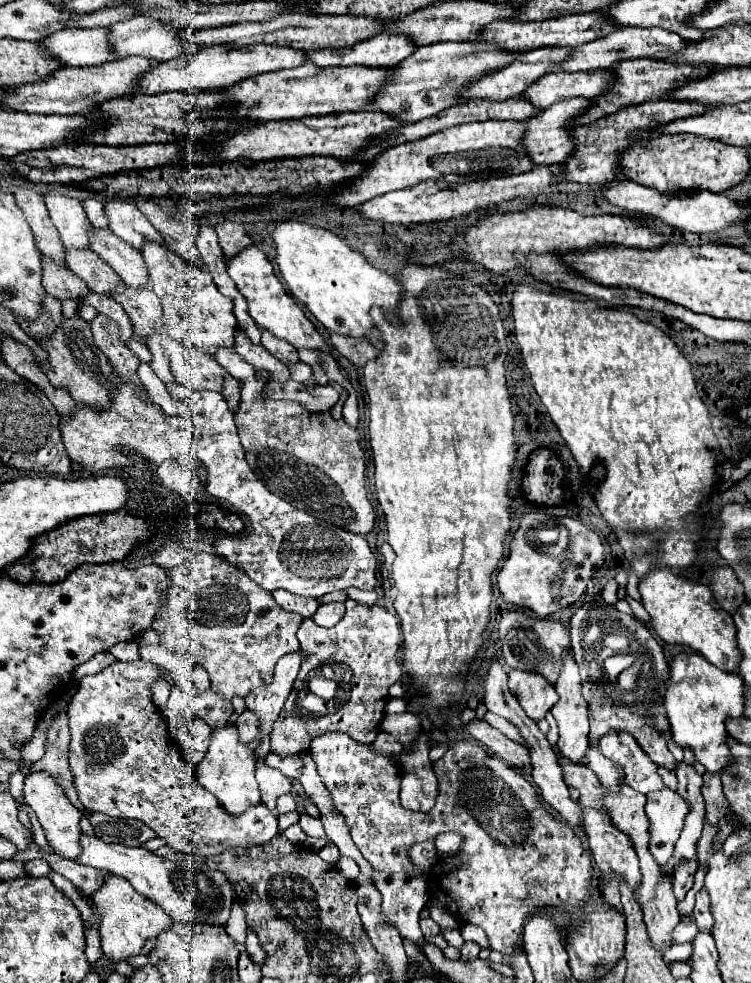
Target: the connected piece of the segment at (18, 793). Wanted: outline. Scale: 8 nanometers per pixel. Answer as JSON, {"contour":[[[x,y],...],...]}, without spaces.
{"contour":[[[21,771],[15,772],[9,781],[10,784],[10,793],[15,799],[18,805],[25,805],[23,798],[23,787],[24,787],[25,775]]]}

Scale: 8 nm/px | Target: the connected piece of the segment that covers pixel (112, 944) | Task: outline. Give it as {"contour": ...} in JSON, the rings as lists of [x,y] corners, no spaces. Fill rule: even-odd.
{"contour":[[[108,873],[100,889],[94,891],[92,903],[98,907],[102,921],[100,921],[100,937],[102,937],[102,951],[110,959],[122,959],[126,961],[132,955],[148,955],[154,949],[156,937],[160,931],[170,927],[172,919],[162,907],[158,907],[154,901],[140,895],[124,877],[118,877],[114,873]]]}

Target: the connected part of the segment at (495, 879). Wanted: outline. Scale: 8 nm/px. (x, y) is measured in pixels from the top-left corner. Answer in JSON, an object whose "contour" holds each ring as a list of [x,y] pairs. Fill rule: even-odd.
{"contour":[[[324,733],[312,739],[310,755],[318,765],[318,773],[330,791],[334,807],[342,813],[346,825],[350,827],[350,835],[364,859],[382,873],[420,873],[430,887],[430,897],[446,905],[446,909],[460,921],[482,927],[494,951],[514,953],[522,947],[522,927],[532,911],[540,907],[564,907],[568,913],[578,913],[578,905],[584,903],[584,899],[590,895],[592,857],[582,847],[582,841],[576,837],[574,829],[544,807],[538,797],[538,789],[520,773],[520,769],[504,765],[502,759],[490,755],[478,743],[458,741],[444,753],[442,759],[434,763],[434,773],[440,787],[436,807],[432,807],[428,813],[408,811],[400,805],[398,791],[402,769],[398,761],[390,759],[388,755],[374,753],[370,743],[358,743],[346,733]],[[448,831],[464,837],[460,849],[454,855],[438,859],[430,869],[420,869],[410,861],[408,849],[412,845],[434,839]]]}

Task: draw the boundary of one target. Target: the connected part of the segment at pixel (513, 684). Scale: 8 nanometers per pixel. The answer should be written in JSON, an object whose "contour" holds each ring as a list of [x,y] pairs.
{"contour":[[[544,677],[540,681],[522,681],[522,683],[520,679],[512,679],[508,681],[508,687],[516,695],[526,715],[534,721],[544,719],[546,711],[550,711],[558,701],[558,693],[554,685],[550,685]]]}

